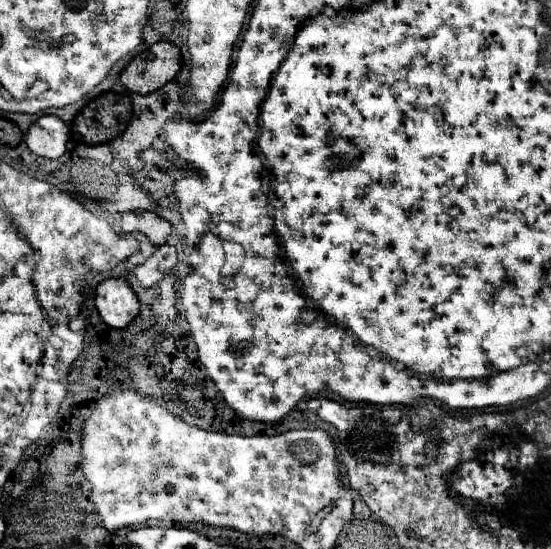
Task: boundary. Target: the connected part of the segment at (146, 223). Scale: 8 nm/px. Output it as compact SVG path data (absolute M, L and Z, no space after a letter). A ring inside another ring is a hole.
M133 210L133 212L123 214L121 230L123 232L141 232L151 240L151 244L163 246L171 232L171 224L153 212Z

